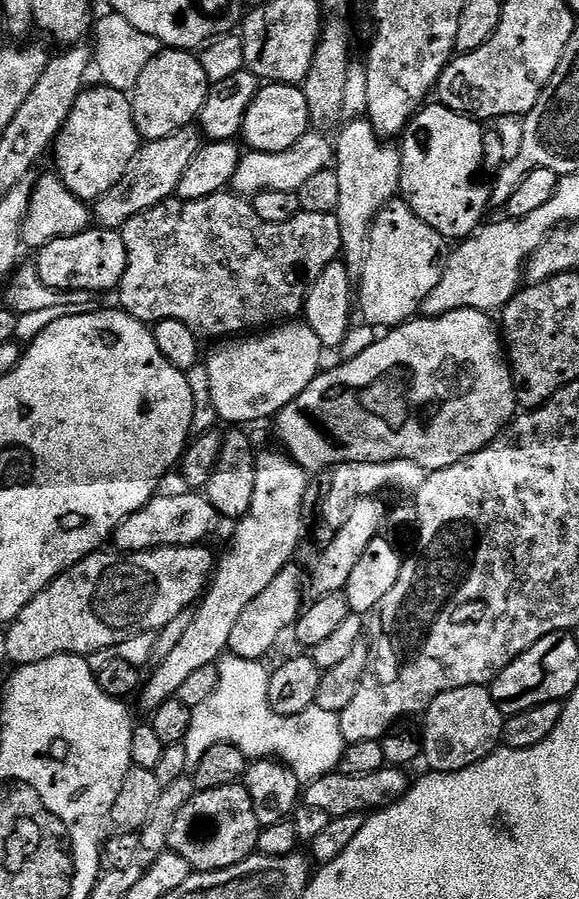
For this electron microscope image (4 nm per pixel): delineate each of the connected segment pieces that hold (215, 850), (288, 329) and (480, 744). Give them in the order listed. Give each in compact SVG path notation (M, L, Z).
M243 783L216 784L197 791L178 809L166 828L166 844L171 851L186 858L196 872L217 872L247 860L257 851L261 826L254 814L252 799Z
M288 322L279 329L280 333L275 336L275 331L268 330L263 334L248 334L243 338L233 339L225 348L220 348L212 357L208 360L208 396L212 399L212 408L221 416L224 420L229 420L232 424L248 424L251 420L264 420L267 418L275 417L277 412L281 412L284 407L289 404L294 398L298 398L298 394L302 394L308 389L308 383L312 381L315 376L319 376L322 371L322 365L320 365L320 352L322 352L322 345L318 338L318 334L308 325L306 322Z
M471 684L438 694L423 709L422 760L434 772L457 772L485 760L501 743L505 715L487 687Z

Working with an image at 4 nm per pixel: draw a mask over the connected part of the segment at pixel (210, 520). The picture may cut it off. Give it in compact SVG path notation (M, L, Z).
M184 490L181 496L157 494L142 510L130 514L116 527L114 544L121 553L150 552L153 548L200 546L216 528L218 510L207 495L196 490Z

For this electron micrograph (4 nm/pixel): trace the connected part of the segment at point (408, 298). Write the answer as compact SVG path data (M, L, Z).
M400 200L393 201L376 216L370 239L372 245L366 258L366 270L358 282L358 312L364 315L366 323L377 324L380 330L391 330L408 323L421 311L424 299L431 294L434 286L438 286L447 267L450 246L444 236L422 222L412 208Z

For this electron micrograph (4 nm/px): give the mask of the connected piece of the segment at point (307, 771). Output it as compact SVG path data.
M231 654L219 661L220 681L214 694L210 694L202 706L192 709L190 730L183 742L189 769L199 769L200 763L209 755L208 751L217 746L231 746L238 752L240 748L241 754L252 760L279 758L304 782L339 769L346 747L339 715L313 706L302 714L280 716L268 701L270 672L264 666Z

